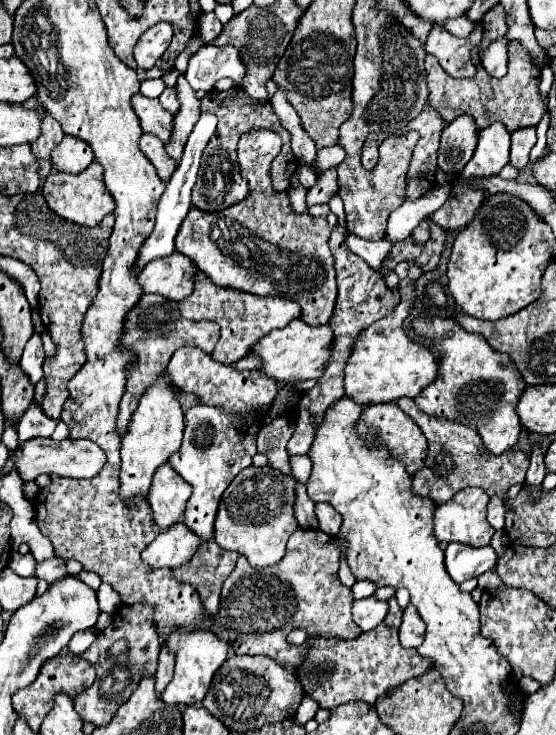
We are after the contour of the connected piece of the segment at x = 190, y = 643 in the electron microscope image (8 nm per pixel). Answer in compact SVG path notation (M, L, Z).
M175 632L169 636L169 648L177 654L177 662L175 662L175 676L173 680L167 684L167 688L161 692L159 700L163 700L165 704L179 704L179 706L195 706L201 704L201 700L205 698L211 678L213 674L219 670L219 666L225 662L227 658L227 650L229 644L221 638L217 638L213 632Z

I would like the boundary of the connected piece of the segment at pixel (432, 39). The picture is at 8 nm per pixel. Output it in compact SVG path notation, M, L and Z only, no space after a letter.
M433 26L425 40L425 50L433 54L445 72L453 78L471 78L475 76L475 66L471 62L471 48L481 40L481 32L471 32L471 38L457 38L443 30L441 26Z

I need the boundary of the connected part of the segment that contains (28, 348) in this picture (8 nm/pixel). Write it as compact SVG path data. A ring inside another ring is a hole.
M33 334L29 338L29 342L25 344L23 356L21 356L21 368L23 372L31 378L33 384L39 382L39 378L43 378L43 360L45 360L45 352L43 352L43 344L41 344L41 336Z

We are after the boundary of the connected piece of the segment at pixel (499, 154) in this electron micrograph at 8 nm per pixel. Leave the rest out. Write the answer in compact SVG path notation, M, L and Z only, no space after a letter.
M491 124L479 132L479 144L473 158L459 172L461 178L497 176L509 162L509 132L503 124Z

